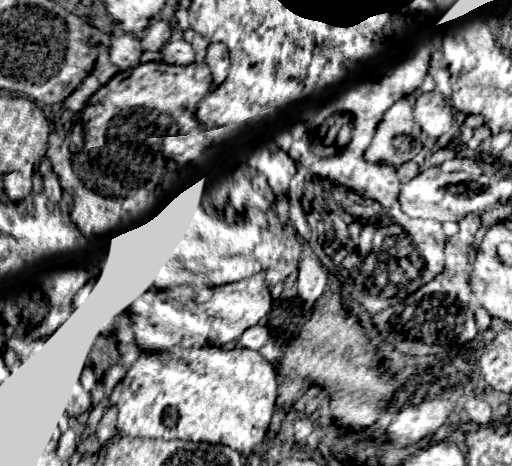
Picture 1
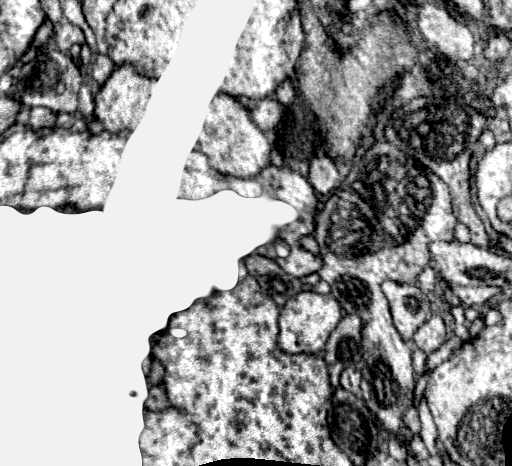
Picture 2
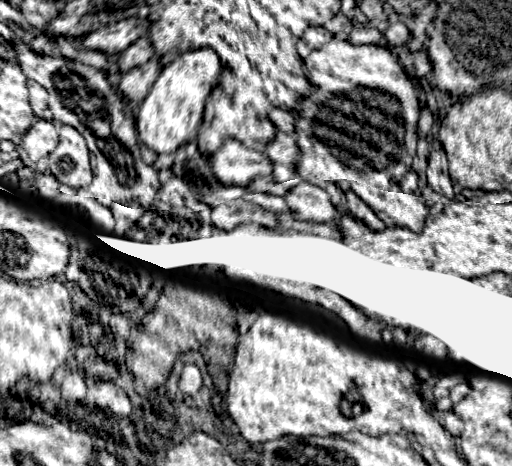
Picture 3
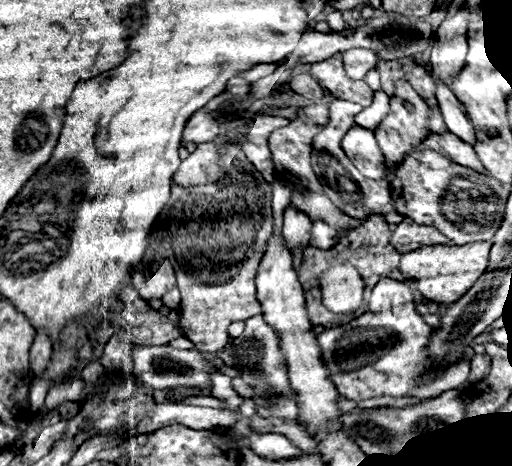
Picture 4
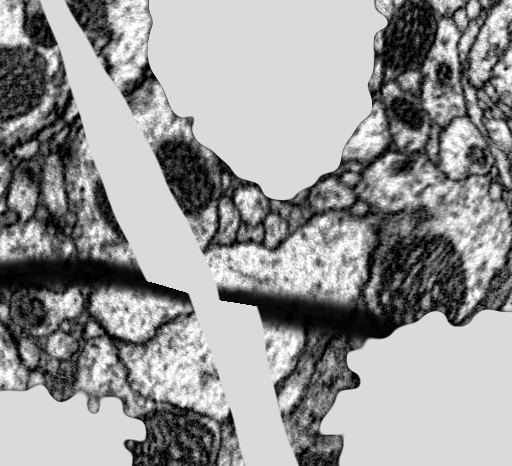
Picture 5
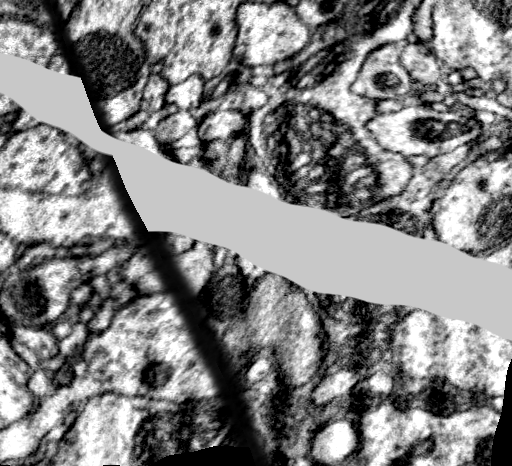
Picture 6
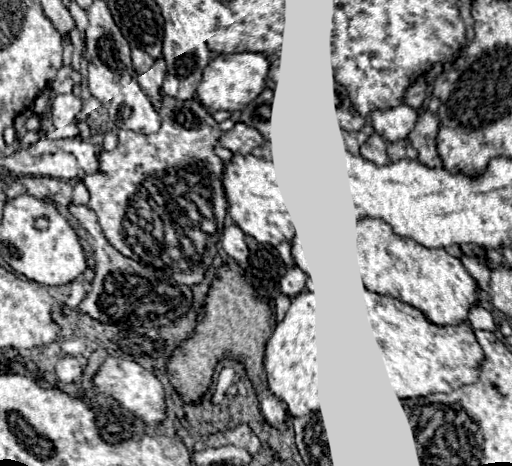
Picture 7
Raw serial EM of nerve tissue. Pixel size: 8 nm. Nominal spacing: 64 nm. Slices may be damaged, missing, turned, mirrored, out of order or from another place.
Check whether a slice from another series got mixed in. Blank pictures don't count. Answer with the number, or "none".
4

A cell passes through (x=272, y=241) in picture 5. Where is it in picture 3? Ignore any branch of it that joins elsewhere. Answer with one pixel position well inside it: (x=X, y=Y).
(x=312, y=204)

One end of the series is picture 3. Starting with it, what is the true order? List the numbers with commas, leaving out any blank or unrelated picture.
3, 6, 1, 2, 7, 5

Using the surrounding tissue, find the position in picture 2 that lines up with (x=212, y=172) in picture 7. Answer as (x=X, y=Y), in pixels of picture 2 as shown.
(x=334, y=237)

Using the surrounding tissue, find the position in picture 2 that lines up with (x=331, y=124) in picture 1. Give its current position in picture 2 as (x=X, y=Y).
(x=352, y=300)

